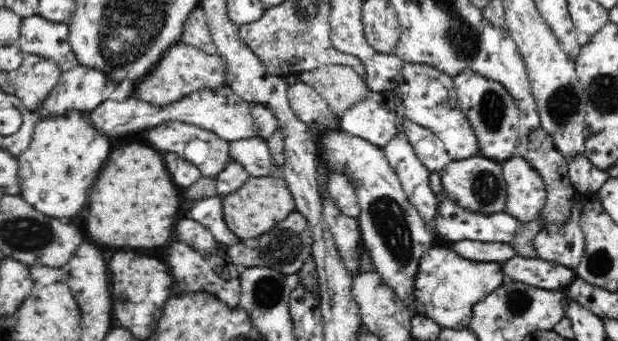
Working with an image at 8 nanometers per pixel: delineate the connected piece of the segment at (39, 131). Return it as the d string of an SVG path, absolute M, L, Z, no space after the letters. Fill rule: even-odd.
M66 110L58 116L48 116L37 122L30 147L17 156L19 195L34 209L62 219L80 213L86 205L90 183L96 181L112 141L90 122L82 110Z

